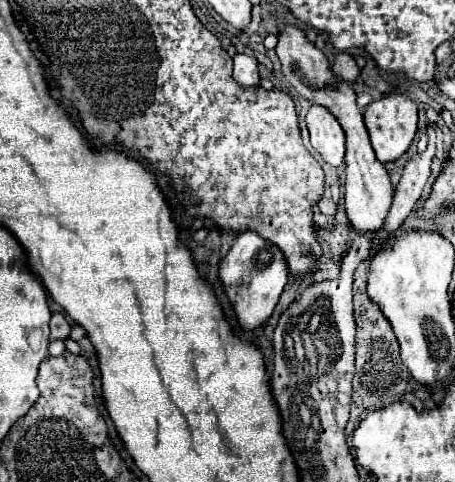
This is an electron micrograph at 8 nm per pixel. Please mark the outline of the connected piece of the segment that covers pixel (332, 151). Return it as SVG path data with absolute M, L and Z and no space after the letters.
M312 106L306 114L306 126L314 150L320 152L322 160L330 166L344 164L344 130L338 120L324 108Z

